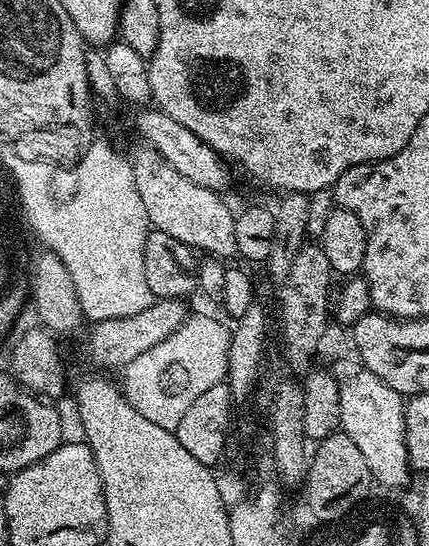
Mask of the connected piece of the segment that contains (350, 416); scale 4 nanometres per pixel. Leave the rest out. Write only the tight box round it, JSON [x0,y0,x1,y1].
[331,359,411,489]

